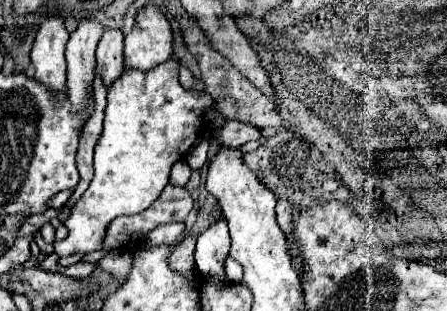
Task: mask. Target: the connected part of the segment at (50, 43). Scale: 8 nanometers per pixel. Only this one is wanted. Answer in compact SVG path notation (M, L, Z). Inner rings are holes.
M49 17L39 25L31 61L35 65L35 79L45 83L57 93L65 93L65 43L69 33L65 29L63 17Z

